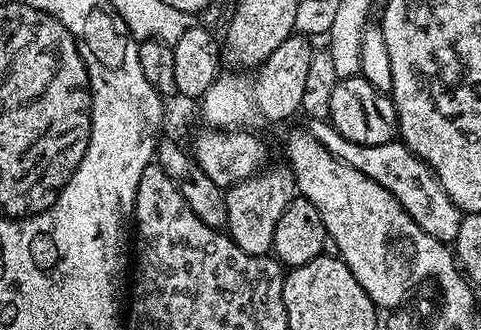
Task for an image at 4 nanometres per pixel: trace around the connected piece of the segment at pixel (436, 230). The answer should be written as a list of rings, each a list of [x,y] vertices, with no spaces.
[[[327,120],[311,121],[310,131],[316,141],[330,154],[334,154],[334,158],[346,162],[346,166],[354,166],[354,170],[362,170],[362,174],[374,178],[378,186],[388,190],[398,200],[402,210],[406,210],[406,214],[410,214],[410,218],[418,222],[418,226],[422,226],[430,238],[438,238],[447,245],[455,241],[462,215],[459,206],[450,199],[446,190],[442,190],[438,178],[426,166],[426,162],[422,162],[405,144],[393,142],[362,146],[358,142],[342,138],[342,134],[338,134],[338,130],[334,130],[334,126]]]

